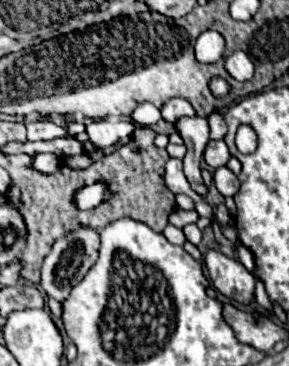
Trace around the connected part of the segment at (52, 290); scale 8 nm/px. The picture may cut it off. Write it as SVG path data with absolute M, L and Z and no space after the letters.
M90 228L74 230L74 232L70 232L70 236L56 240L54 248L44 258L44 264L42 264L42 282L40 284L46 290L46 294L58 302L64 302L68 298L70 290L88 274L88 270L98 260L98 248L100 248L100 236L96 230L90 230Z

